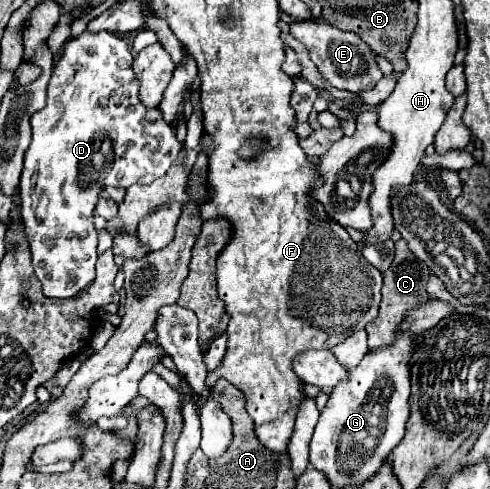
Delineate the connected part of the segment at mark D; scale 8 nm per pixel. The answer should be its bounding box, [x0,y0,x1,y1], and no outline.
[20,30,182,298]

